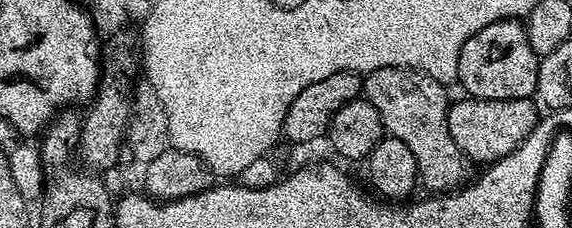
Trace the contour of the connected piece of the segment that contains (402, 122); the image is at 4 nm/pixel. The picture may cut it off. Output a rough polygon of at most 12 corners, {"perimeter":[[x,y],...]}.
{"perimeter":[[380,67],[364,98],[411,149],[420,186],[452,193],[471,161],[451,137],[446,84]]}

